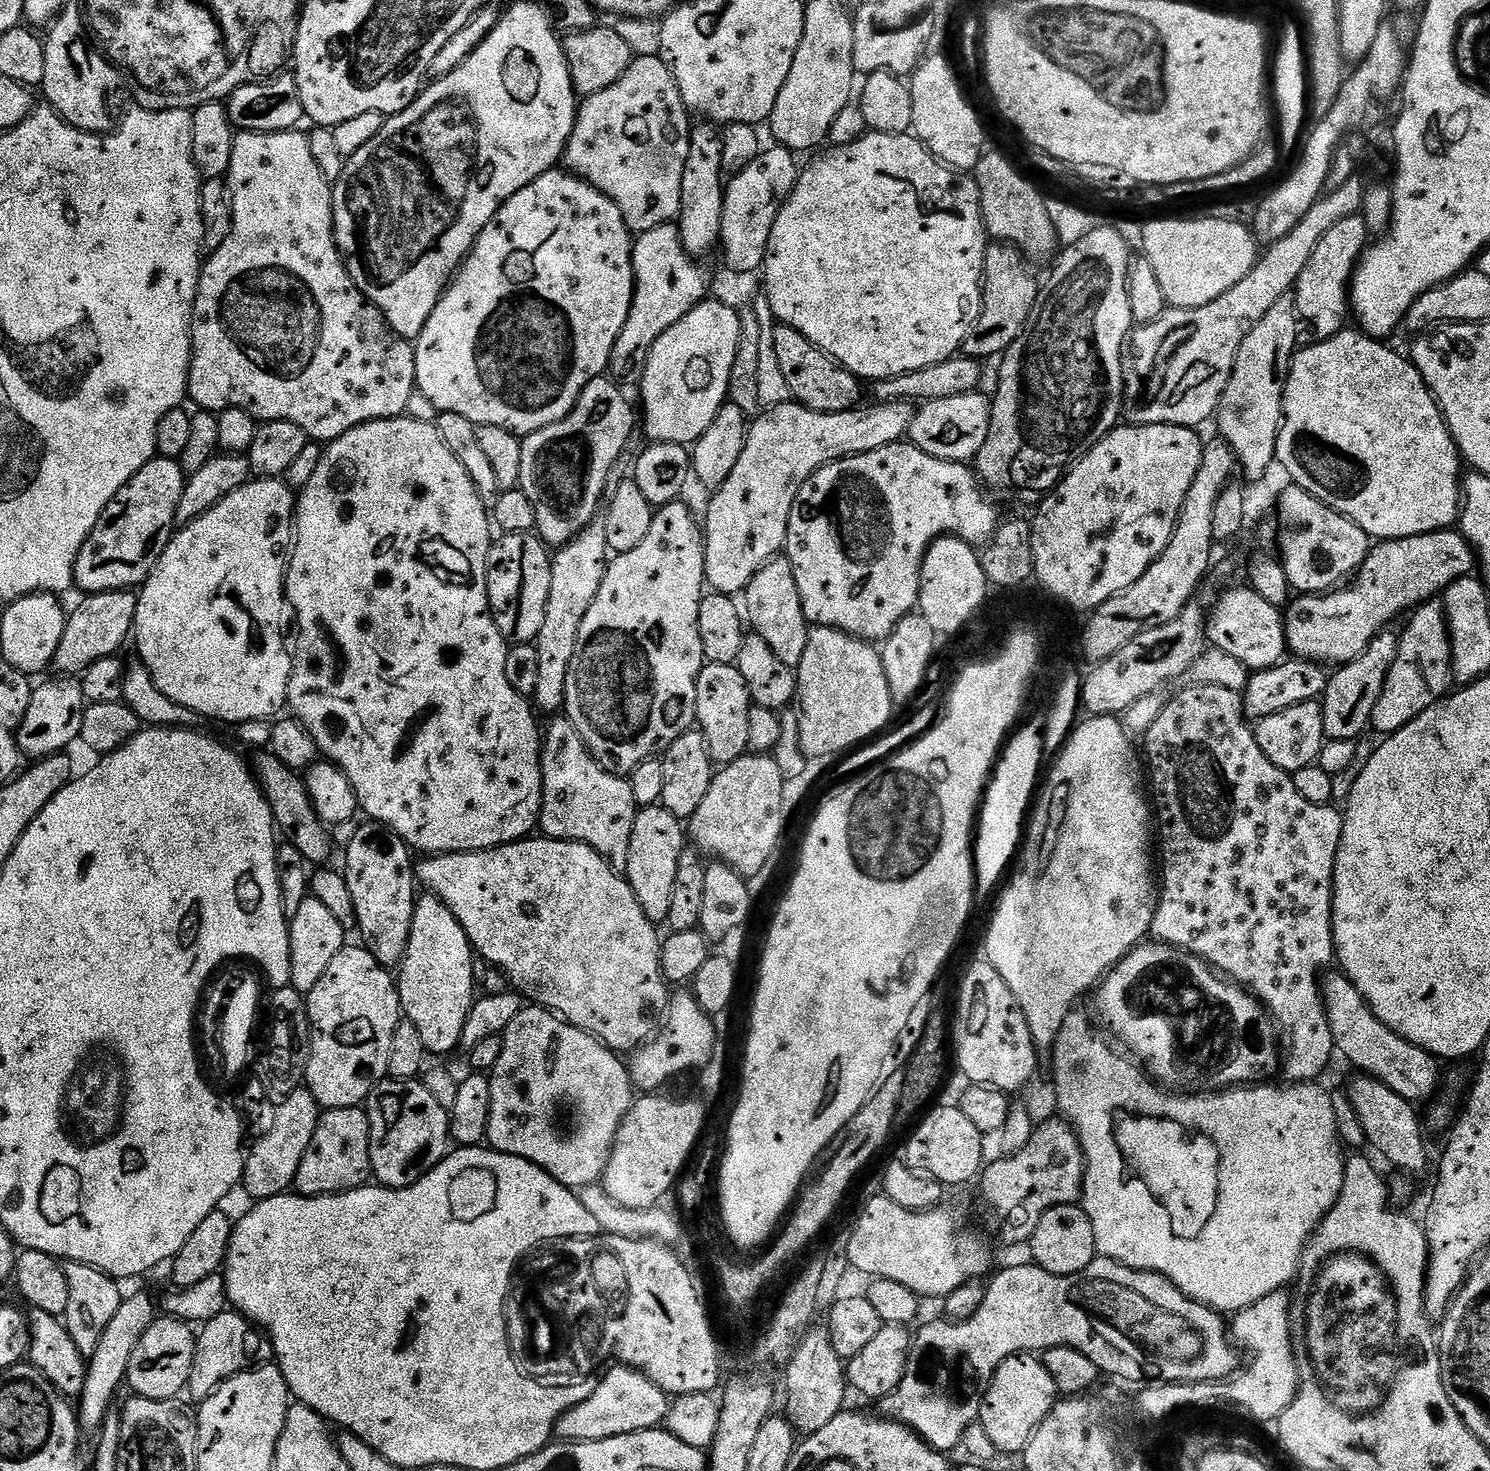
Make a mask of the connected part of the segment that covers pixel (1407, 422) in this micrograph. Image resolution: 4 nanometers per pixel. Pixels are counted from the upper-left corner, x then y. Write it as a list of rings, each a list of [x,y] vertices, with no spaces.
[[[1345,330],[1334,334],[1329,340],[1309,343],[1309,348],[1301,347],[1292,357],[1288,380],[1284,384],[1284,415],[1280,421],[1275,463],[1281,464],[1288,471],[1288,476],[1292,479],[1289,481],[1295,487],[1314,494],[1335,512],[1350,517],[1373,541],[1401,540],[1418,534],[1451,529],[1459,521],[1462,507],[1462,471],[1460,472],[1462,457],[1452,437],[1452,431],[1444,420],[1444,412],[1436,403],[1435,396],[1424,385],[1422,374],[1407,355],[1399,356],[1384,345],[1387,343],[1365,336],[1363,331],[1355,331]]]

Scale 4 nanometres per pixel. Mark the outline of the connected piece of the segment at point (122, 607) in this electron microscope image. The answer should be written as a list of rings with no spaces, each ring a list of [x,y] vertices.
[[[132,590],[123,592],[94,592],[83,597],[84,601],[76,609],[67,613],[62,630],[62,642],[56,651],[54,668],[57,673],[75,677],[82,674],[94,662],[115,656],[124,643],[129,643],[136,626],[137,593]]]

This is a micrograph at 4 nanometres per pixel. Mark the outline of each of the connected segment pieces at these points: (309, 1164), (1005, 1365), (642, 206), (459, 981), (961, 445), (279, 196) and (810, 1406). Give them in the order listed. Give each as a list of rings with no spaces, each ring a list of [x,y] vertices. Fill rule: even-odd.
[[[360,1106],[321,1111],[314,1138],[310,1138],[302,1166],[298,1166],[295,1191],[302,1196],[333,1196],[335,1192],[349,1192],[365,1187],[372,1179],[367,1111]]]
[[[1036,1354],[1011,1356],[1003,1360],[998,1366],[998,1370],[982,1398],[978,1423],[982,1426],[982,1430],[986,1430],[990,1442],[994,1442],[994,1446],[1000,1453],[1016,1452],[1016,1454],[1020,1454],[1030,1442],[1030,1438],[1034,1438],[1038,1426],[1042,1426],[1042,1422],[1052,1413],[1052,1407],[1057,1402],[1058,1393],[1054,1386],[1054,1378],[1050,1378],[1050,1372],[1046,1370],[1041,1357]]]
[[[637,55],[614,86],[583,97],[576,109],[576,125],[568,139],[563,163],[568,163],[566,168],[571,175],[588,181],[620,207],[629,232],[639,234],[654,230],[654,226],[671,224],[680,214],[682,174],[686,170],[686,154],[690,154],[692,124],[688,116],[690,110],[682,102],[682,94],[659,55]]]
[[[421,895],[416,901],[408,952],[398,966],[398,987],[403,1015],[414,1022],[433,1057],[461,1047],[462,1030],[466,1030],[466,1018],[478,996],[478,972],[476,976],[472,960],[472,944],[458,918],[436,895]]]
[[[983,391],[967,392],[966,394],[954,394],[954,398],[934,398],[933,400],[923,401],[916,409],[916,417],[914,422],[910,422],[910,430],[908,431],[907,439],[918,450],[922,450],[926,454],[930,454],[934,458],[942,458],[943,460],[959,460],[961,462],[975,461],[976,455],[982,450],[982,446],[986,442],[986,434],[990,434],[990,418],[992,417],[992,401],[986,395],[983,396]]]
[[[243,130],[236,132],[234,138],[234,154],[230,162],[230,170],[226,177],[228,184],[232,187],[232,229],[230,230],[230,238],[226,238],[226,242],[222,242],[222,246],[218,246],[216,252],[211,253],[203,261],[200,270],[200,285],[196,291],[196,305],[192,311],[192,365],[190,366],[190,374],[188,375],[188,394],[191,403],[196,403],[197,409],[205,412],[222,413],[228,408],[245,408],[251,416],[256,417],[257,421],[267,422],[269,420],[281,420],[282,422],[294,422],[294,426],[302,426],[302,430],[308,435],[309,441],[312,442],[331,442],[337,440],[342,434],[346,434],[354,426],[365,424],[371,420],[392,420],[396,416],[402,416],[407,413],[408,403],[413,392],[417,391],[416,387],[416,349],[413,341],[404,339],[399,336],[393,328],[386,322],[386,318],[378,310],[378,306],[374,306],[364,297],[362,290],[358,290],[358,286],[350,278],[348,267],[344,264],[344,258],[340,254],[339,248],[336,246],[336,235],[332,233],[332,190],[333,185],[322,174],[322,170],[318,166],[318,162],[314,162],[314,154],[310,150],[310,142],[305,133],[300,130],[290,132],[245,132]]]
[[[814,1326],[804,1335],[804,1341],[788,1363],[788,1412],[787,1419],[800,1434],[822,1430],[839,1412],[845,1411],[846,1364],[834,1350],[827,1327]]]

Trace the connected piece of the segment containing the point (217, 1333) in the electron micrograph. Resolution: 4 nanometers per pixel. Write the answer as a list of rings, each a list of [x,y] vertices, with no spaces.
[[[225,1310],[218,1314],[218,1318],[210,1318],[199,1329],[196,1338],[194,1366],[190,1370],[187,1395],[192,1395],[196,1402],[210,1398],[210,1394],[214,1394],[230,1377],[238,1375],[239,1372],[247,1372],[253,1367],[261,1359],[259,1356],[263,1348],[266,1348],[266,1344],[262,1339],[261,1329],[247,1320],[241,1312]]]

